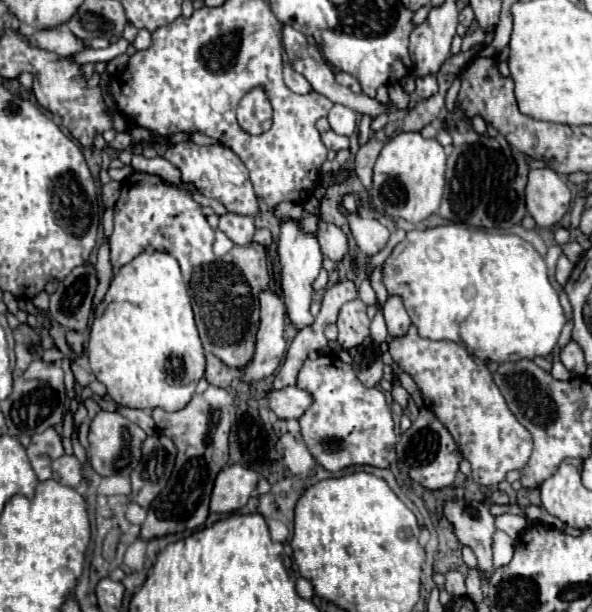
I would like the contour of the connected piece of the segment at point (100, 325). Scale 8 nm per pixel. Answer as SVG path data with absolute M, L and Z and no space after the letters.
M142 252L136 260L120 268L106 292L102 314L94 316L86 352L92 374L106 386L110 398L124 408L162 408L166 412L176 412L192 400L196 382L200 382L206 370L206 356L176 258L166 252Z

